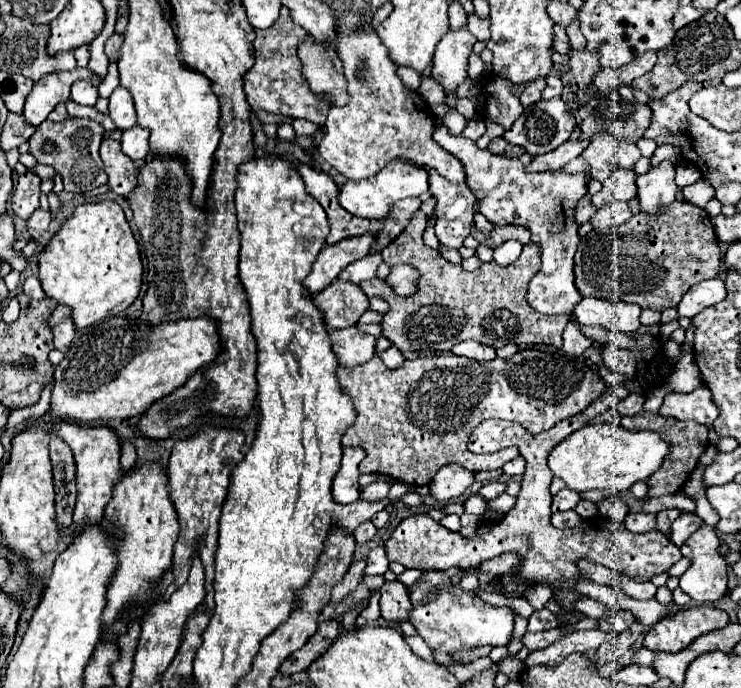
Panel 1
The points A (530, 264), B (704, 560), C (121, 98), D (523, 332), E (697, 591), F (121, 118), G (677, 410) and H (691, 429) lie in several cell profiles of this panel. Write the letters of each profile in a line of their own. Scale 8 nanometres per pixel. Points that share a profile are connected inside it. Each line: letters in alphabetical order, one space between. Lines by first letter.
A D
B E
C F
G
H

